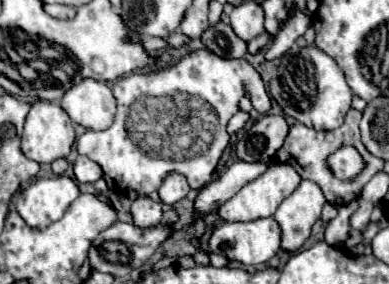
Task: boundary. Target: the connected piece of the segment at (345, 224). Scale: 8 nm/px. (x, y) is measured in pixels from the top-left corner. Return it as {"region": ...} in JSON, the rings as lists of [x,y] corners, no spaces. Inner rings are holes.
{"region":[[[351,201],[351,203],[339,207],[339,215],[327,223],[327,229],[325,229],[327,243],[331,243],[331,245],[343,243],[349,237],[349,217],[355,209],[357,209],[357,201]]]}

